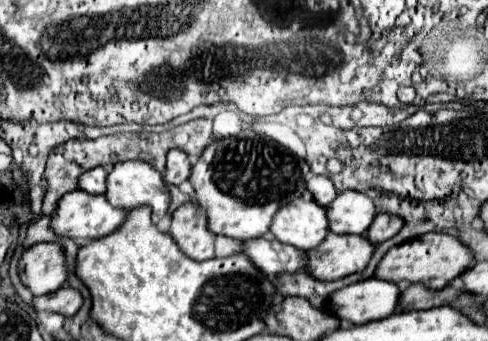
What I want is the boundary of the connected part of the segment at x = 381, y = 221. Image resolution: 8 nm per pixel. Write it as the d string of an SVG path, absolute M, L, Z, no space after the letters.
M377 214L375 224L371 224L371 228L367 230L367 240L371 240L373 244L381 244L383 240L395 236L401 230L401 226L403 226L401 218L389 214Z

